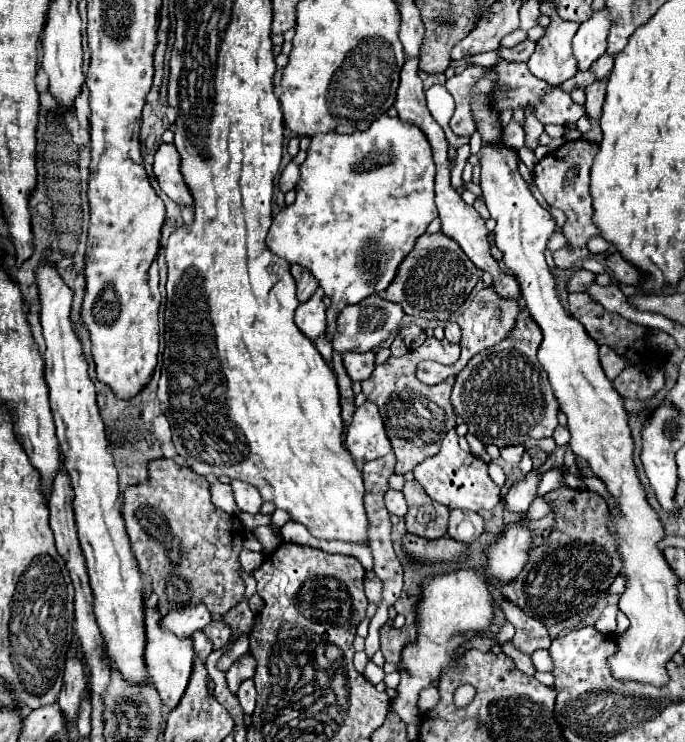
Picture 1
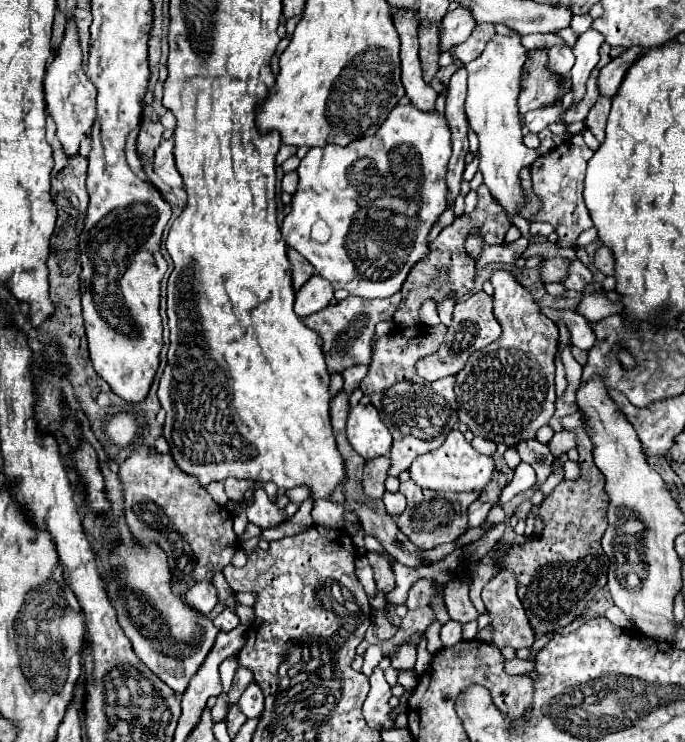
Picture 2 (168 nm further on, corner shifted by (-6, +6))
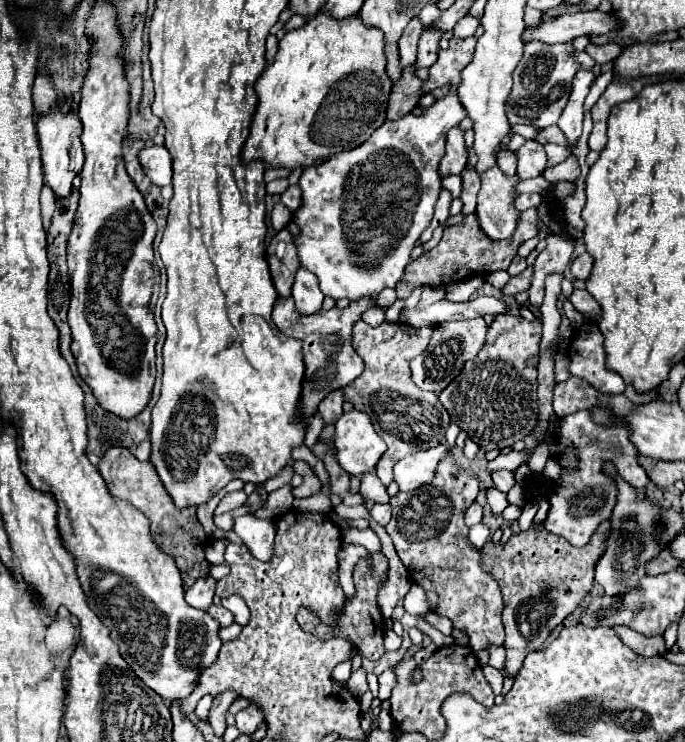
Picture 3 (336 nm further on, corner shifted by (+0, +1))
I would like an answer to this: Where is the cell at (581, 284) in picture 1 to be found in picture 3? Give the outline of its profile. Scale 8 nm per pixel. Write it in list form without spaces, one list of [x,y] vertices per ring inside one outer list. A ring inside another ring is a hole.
[[[529,266],[529,268],[525,268],[521,274],[513,276],[513,278],[501,288],[501,292],[503,292],[505,296],[513,296],[513,294],[517,294],[517,292],[527,290],[529,284],[531,284],[531,276],[533,276],[533,268]]]

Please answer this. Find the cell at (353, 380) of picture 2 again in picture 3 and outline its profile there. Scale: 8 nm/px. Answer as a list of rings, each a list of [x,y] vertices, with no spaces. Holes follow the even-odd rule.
[[[333,390],[321,404],[319,404],[319,414],[323,418],[323,426],[335,424],[337,418],[343,414],[343,396],[341,390]]]

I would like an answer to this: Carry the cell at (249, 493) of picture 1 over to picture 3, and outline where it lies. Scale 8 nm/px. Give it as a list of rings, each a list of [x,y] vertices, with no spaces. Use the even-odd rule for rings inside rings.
[[[253,514],[235,518],[233,530],[241,538],[243,546],[249,550],[249,554],[261,562],[267,562],[267,558],[273,554],[273,538],[275,528],[273,520],[259,520]]]

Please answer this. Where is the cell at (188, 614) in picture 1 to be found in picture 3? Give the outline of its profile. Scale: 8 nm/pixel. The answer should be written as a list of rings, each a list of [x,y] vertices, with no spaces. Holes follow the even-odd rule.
[[[211,576],[197,578],[197,582],[185,592],[187,604],[199,610],[207,610],[213,602],[213,596],[215,596],[215,580]]]

